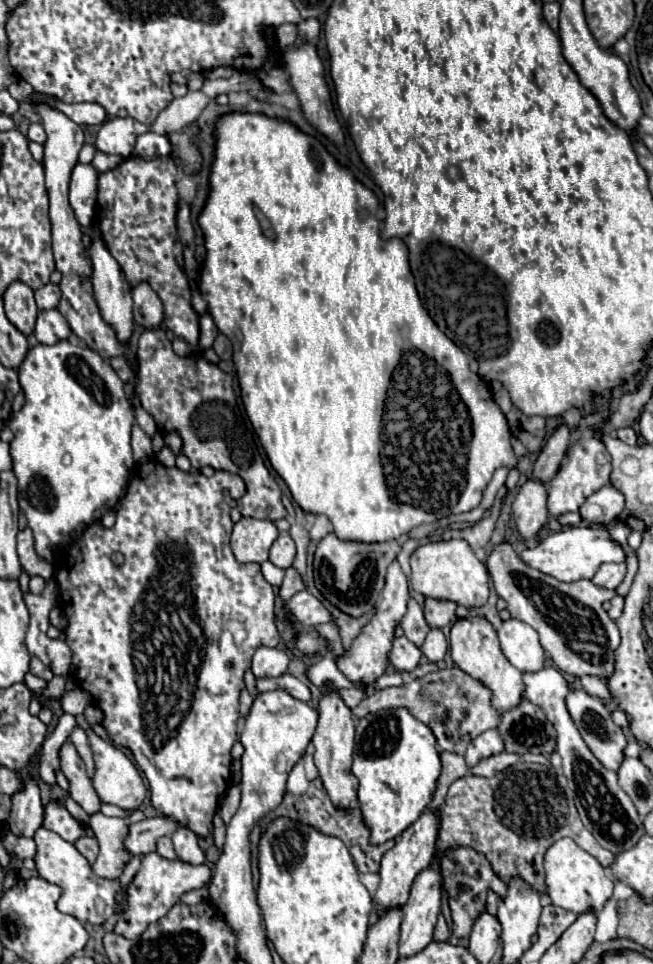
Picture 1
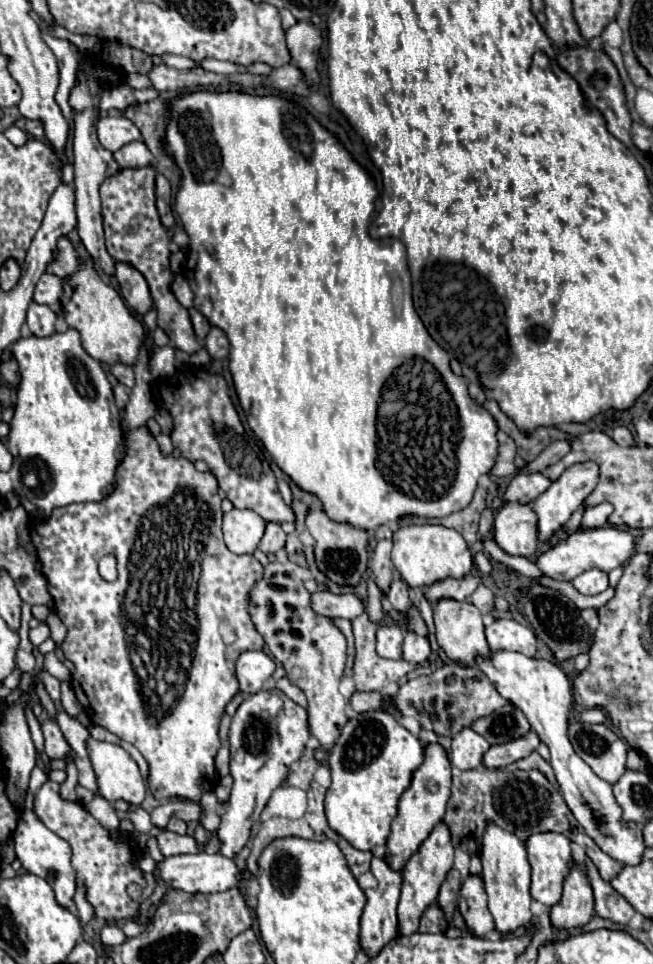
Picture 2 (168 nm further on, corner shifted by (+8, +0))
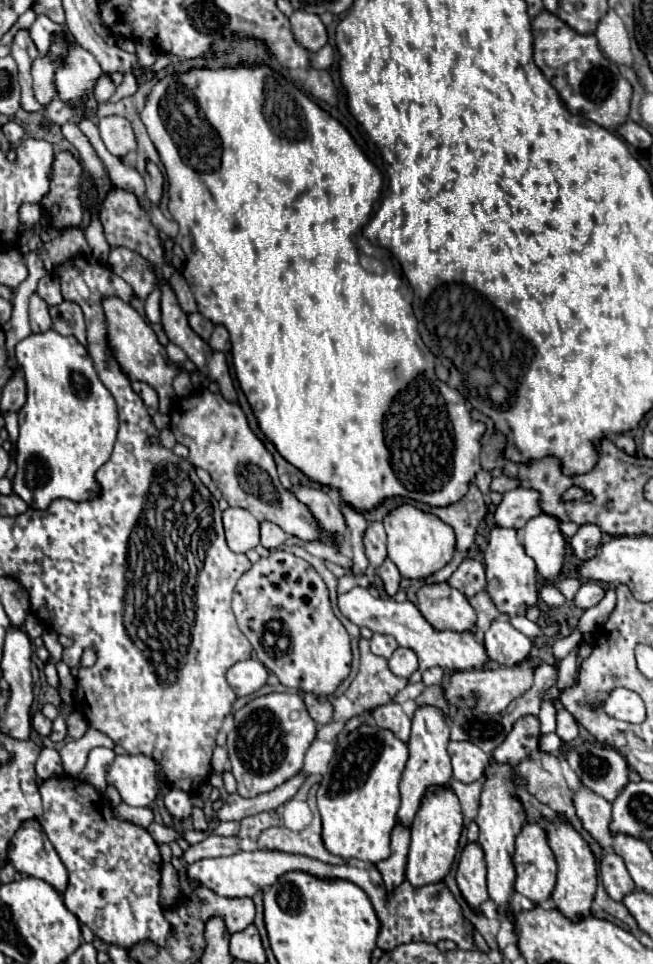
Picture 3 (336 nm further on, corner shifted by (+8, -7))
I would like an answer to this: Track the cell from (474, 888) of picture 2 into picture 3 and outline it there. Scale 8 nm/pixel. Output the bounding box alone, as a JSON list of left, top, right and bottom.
[457,843,487,909]

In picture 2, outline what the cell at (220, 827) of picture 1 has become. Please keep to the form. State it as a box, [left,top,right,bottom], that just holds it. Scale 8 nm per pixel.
[199,792,223,832]

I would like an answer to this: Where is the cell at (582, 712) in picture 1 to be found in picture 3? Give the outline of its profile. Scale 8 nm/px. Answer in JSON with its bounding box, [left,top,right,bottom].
[567,741,629,803]

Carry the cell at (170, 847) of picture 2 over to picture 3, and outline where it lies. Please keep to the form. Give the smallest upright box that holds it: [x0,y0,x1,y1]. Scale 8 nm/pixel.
[183,835,239,863]

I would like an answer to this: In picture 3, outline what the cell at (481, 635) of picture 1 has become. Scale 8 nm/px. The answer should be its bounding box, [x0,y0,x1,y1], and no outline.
[417,581,475,631]

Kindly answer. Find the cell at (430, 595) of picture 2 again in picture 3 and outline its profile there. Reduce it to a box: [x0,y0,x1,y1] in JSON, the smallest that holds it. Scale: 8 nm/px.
[449,559,485,597]

